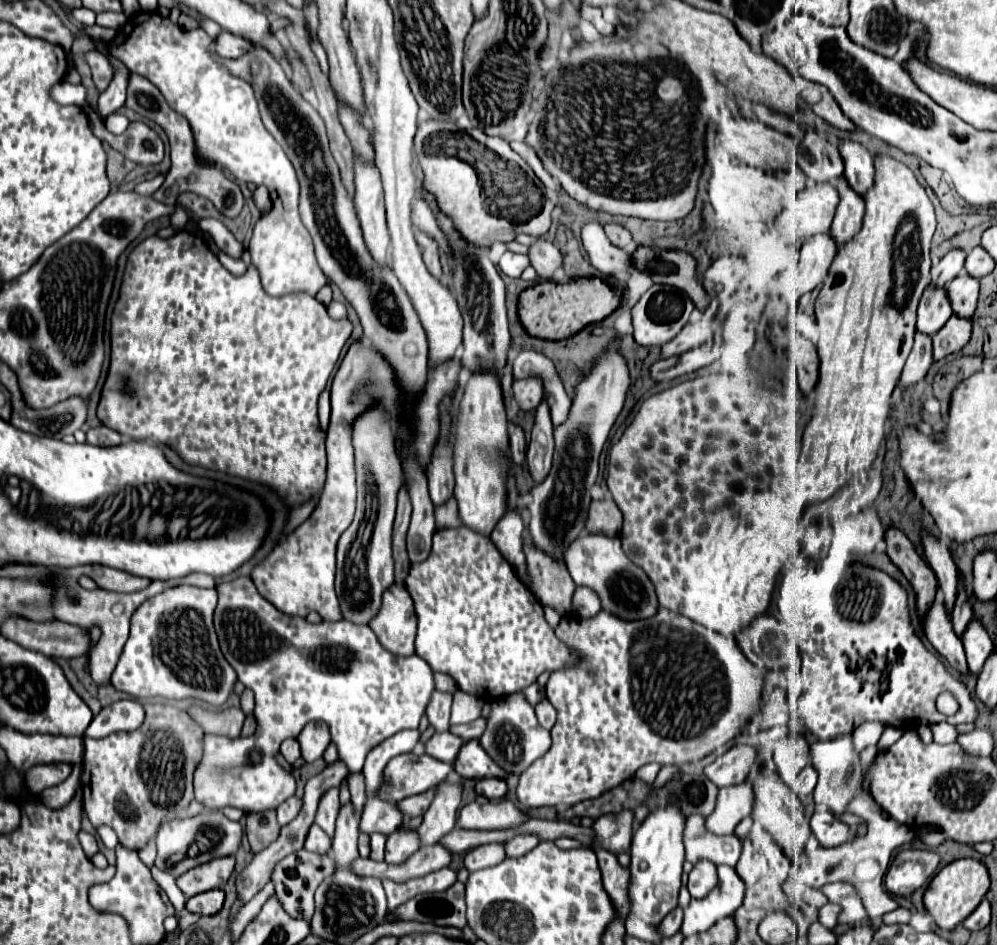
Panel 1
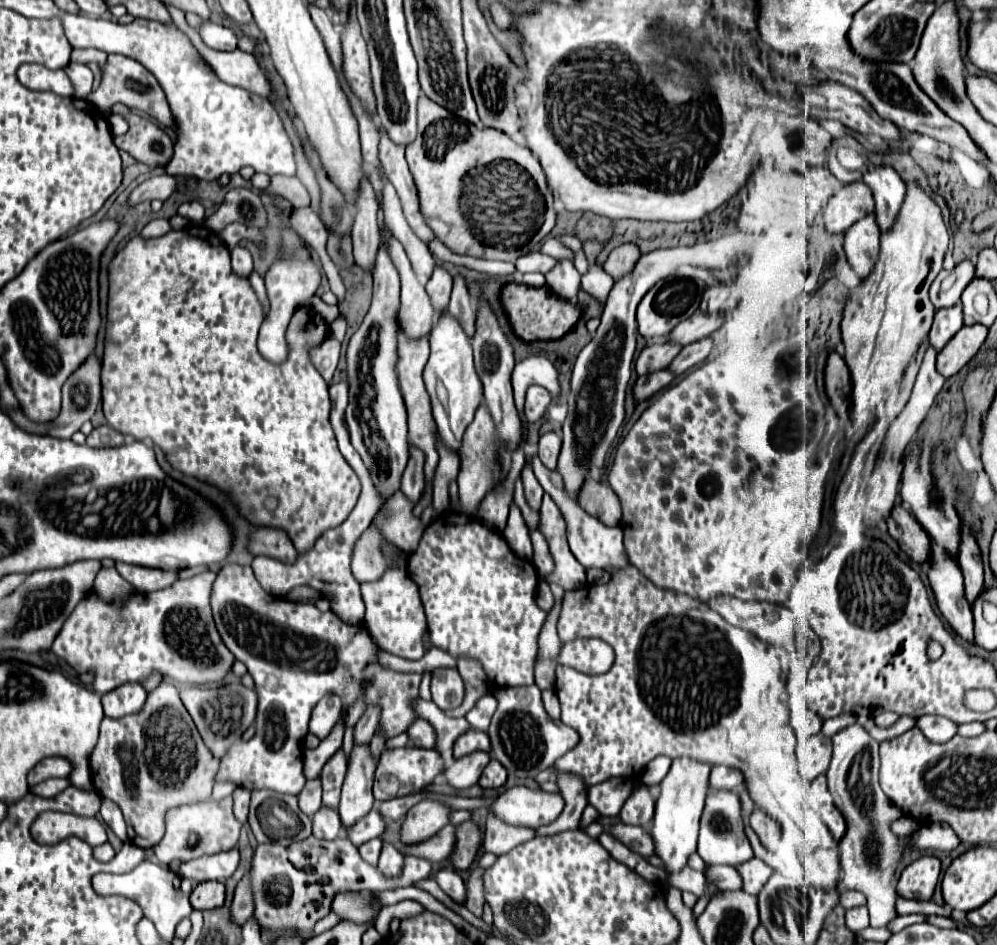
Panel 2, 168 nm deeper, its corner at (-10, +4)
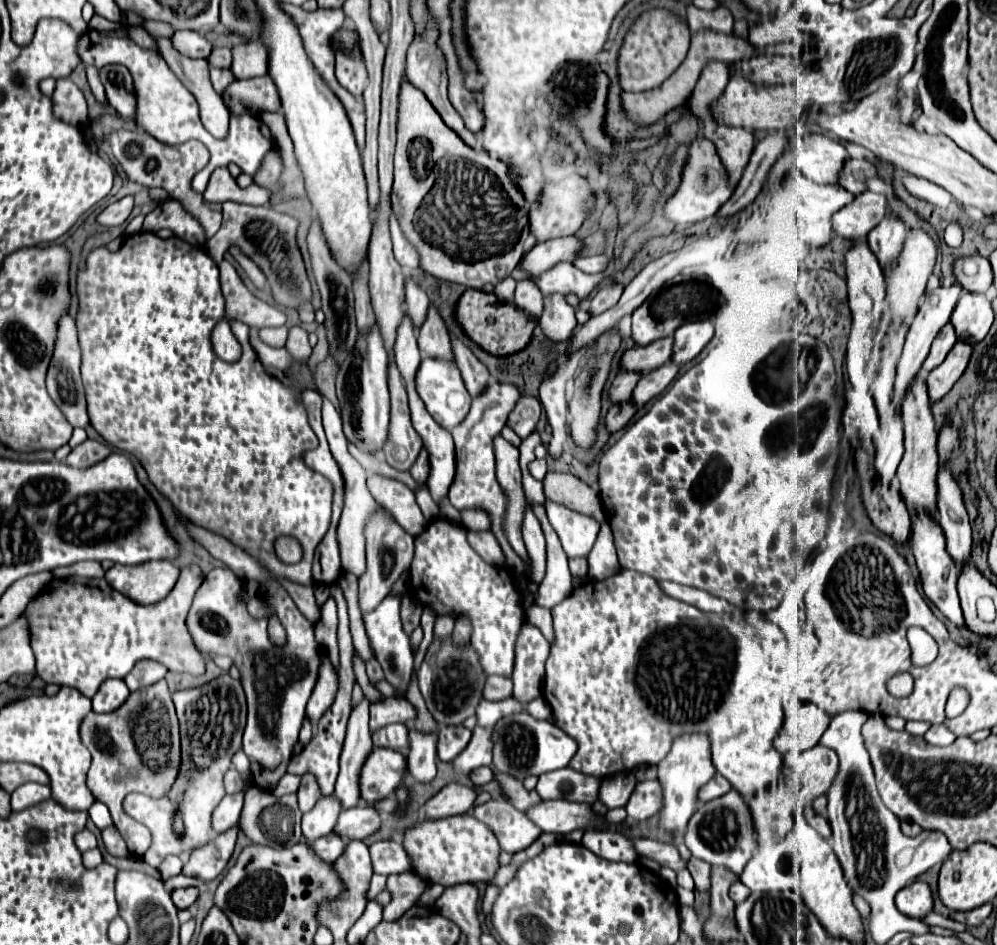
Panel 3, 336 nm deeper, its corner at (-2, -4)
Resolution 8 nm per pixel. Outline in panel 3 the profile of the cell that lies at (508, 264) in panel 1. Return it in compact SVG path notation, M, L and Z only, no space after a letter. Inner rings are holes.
M561 262L555 268L547 270L537 278L537 286L543 294L577 294L579 300L585 300L595 288L599 288L609 274L583 274L569 262Z

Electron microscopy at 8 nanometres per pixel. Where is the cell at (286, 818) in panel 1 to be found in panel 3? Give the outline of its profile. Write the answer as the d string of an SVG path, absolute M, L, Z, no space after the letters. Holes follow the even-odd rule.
M303 774L301 776L301 786L297 790L297 796L299 796L299 808L301 808L301 812L311 810L315 806L315 802L321 798L319 784L315 782L313 774Z

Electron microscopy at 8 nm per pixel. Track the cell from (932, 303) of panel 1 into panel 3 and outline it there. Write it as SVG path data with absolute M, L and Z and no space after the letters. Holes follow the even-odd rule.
M951 324L943 326L943 330L939 332L939 336L937 336L937 338L933 340L933 344L931 344L931 352L929 352L929 356L925 358L925 362L923 362L923 366L921 366L921 374L925 376L925 374L929 374L933 368L937 368L937 366L945 360L947 352L953 348L955 342L957 342L957 336L955 336L953 326L951 326Z

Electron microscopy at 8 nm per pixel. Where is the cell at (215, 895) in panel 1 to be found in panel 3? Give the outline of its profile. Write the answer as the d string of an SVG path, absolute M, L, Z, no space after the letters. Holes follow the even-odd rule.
M177 888L171 892L171 898L177 908L191 908L197 902L199 890L197 888Z

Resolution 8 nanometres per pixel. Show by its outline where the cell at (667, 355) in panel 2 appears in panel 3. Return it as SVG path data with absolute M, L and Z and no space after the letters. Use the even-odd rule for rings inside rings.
M619 372L609 388L609 402L611 404L619 404L619 402L627 402L631 398L631 392L637 384L637 380L641 378L641 374L631 374L631 372Z

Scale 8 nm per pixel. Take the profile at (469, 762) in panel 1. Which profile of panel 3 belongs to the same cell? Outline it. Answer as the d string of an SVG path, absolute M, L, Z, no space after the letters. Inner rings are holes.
M443 726L439 730L437 754L443 762L451 762L469 744L471 730L465 726Z

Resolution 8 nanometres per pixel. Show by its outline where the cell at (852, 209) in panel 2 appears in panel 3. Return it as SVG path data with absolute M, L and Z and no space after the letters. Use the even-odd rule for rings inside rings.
M875 192L855 196L851 204L833 216L833 228L839 236L849 240L863 240L887 216L887 198Z

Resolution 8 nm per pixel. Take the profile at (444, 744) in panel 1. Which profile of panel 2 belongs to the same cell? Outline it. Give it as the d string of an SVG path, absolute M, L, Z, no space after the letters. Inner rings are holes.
M427 720L413 722L407 732L411 736L411 746L417 746L417 748L435 748L437 746L435 728Z

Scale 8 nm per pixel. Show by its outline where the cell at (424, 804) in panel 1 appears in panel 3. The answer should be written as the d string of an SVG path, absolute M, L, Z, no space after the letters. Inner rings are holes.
M359 804L359 806L353 806L351 810L343 810L339 814L339 820L333 828L335 834L343 834L343 838L367 838L371 836L375 830L379 830L381 826L381 818L377 814L375 808L367 806L367 804Z

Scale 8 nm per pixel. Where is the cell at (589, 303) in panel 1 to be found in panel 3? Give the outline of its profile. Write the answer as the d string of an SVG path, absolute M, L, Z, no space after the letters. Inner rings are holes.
M465 290L461 294L455 306L455 320L477 346L481 346L485 352L493 356L509 356L523 350L531 340L533 328L537 326L537 322L517 306L499 302L495 294L481 290Z

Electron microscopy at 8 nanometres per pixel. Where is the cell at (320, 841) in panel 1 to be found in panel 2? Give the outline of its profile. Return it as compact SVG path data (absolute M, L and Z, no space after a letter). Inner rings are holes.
M321 808L315 816L313 816L313 836L315 838L323 838L323 840L335 840L339 838L343 832L343 824L339 820L339 812L337 810L329 810L329 808Z

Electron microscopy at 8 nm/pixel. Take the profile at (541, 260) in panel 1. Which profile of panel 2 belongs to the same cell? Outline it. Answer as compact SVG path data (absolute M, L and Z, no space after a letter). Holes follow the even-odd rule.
M559 258L557 266L553 266L547 274L547 286L561 298L575 302L577 300L577 290L581 282L581 274L573 266L573 260L569 258Z

